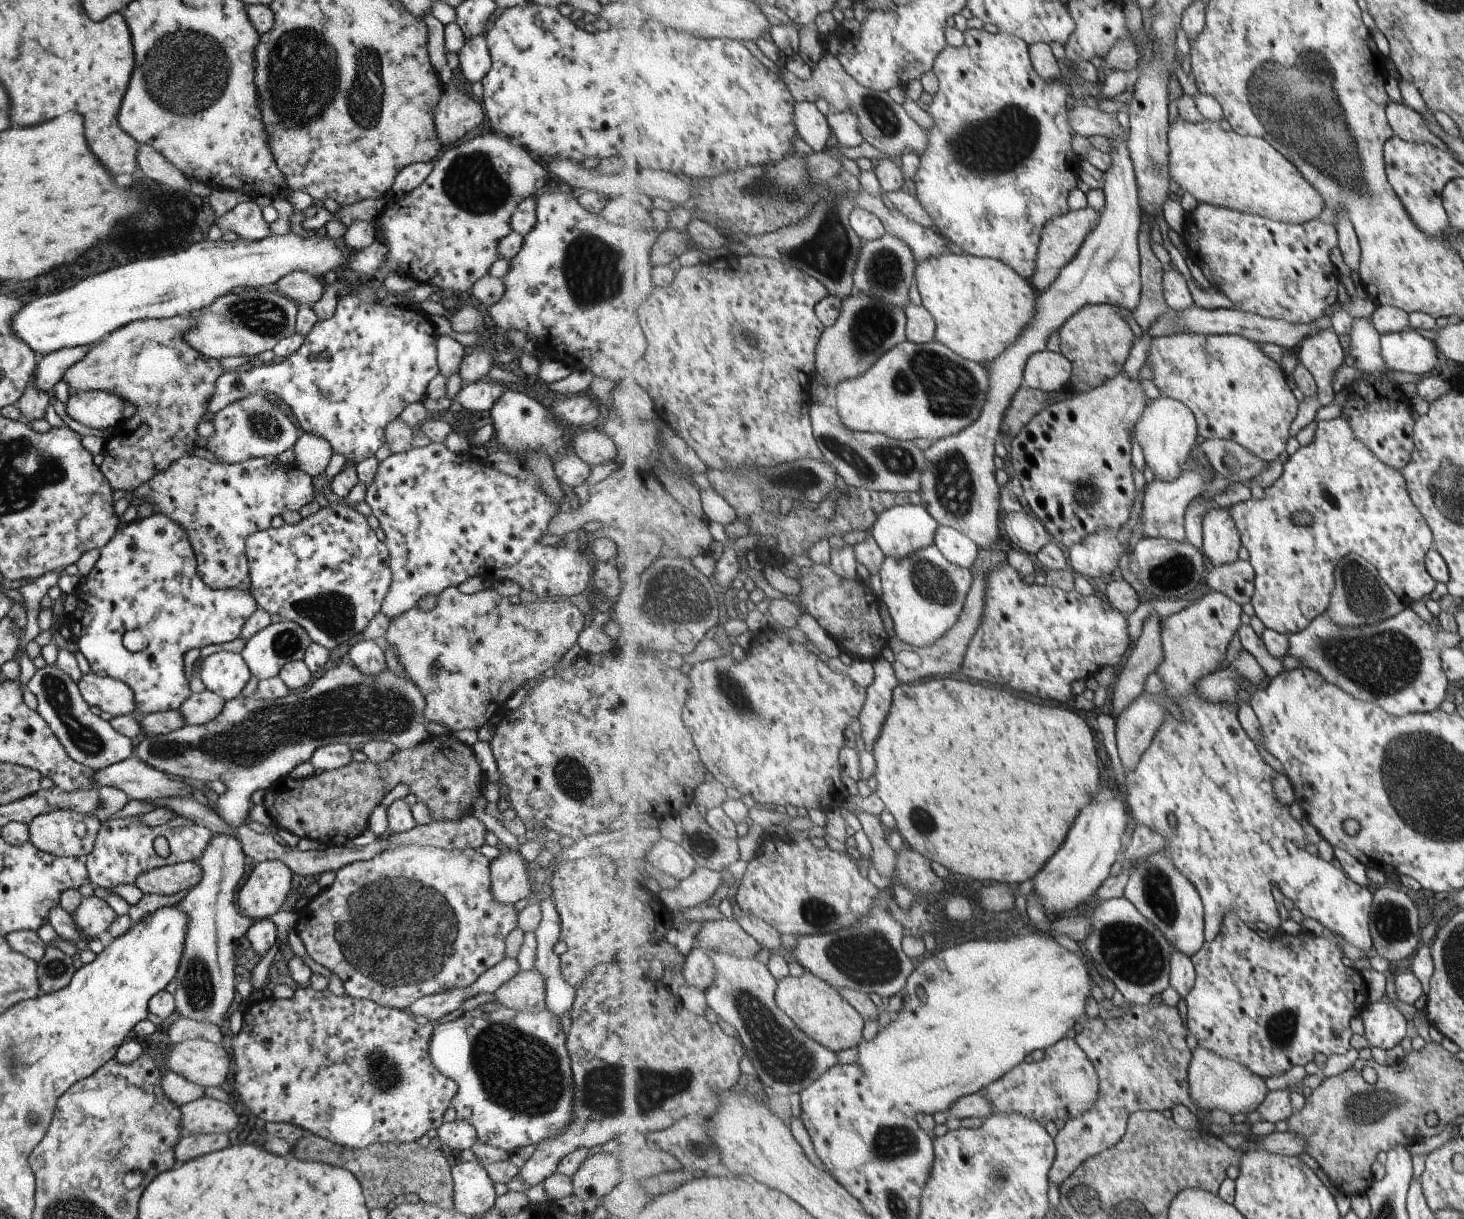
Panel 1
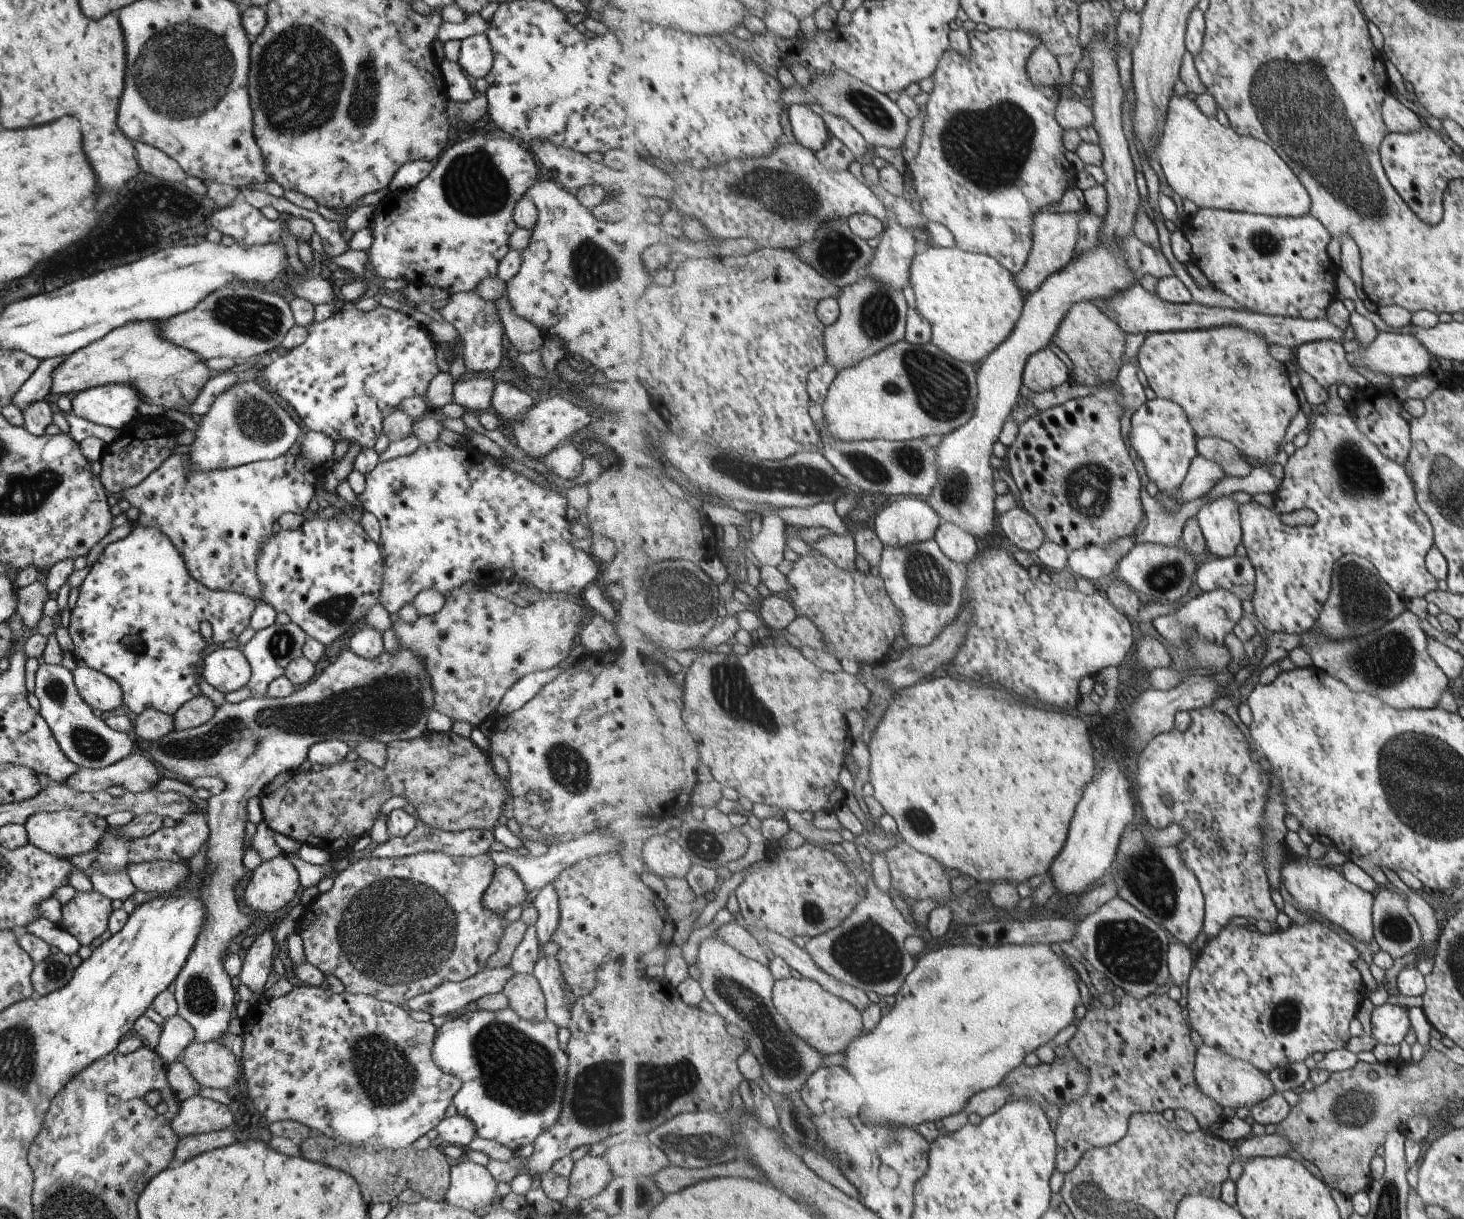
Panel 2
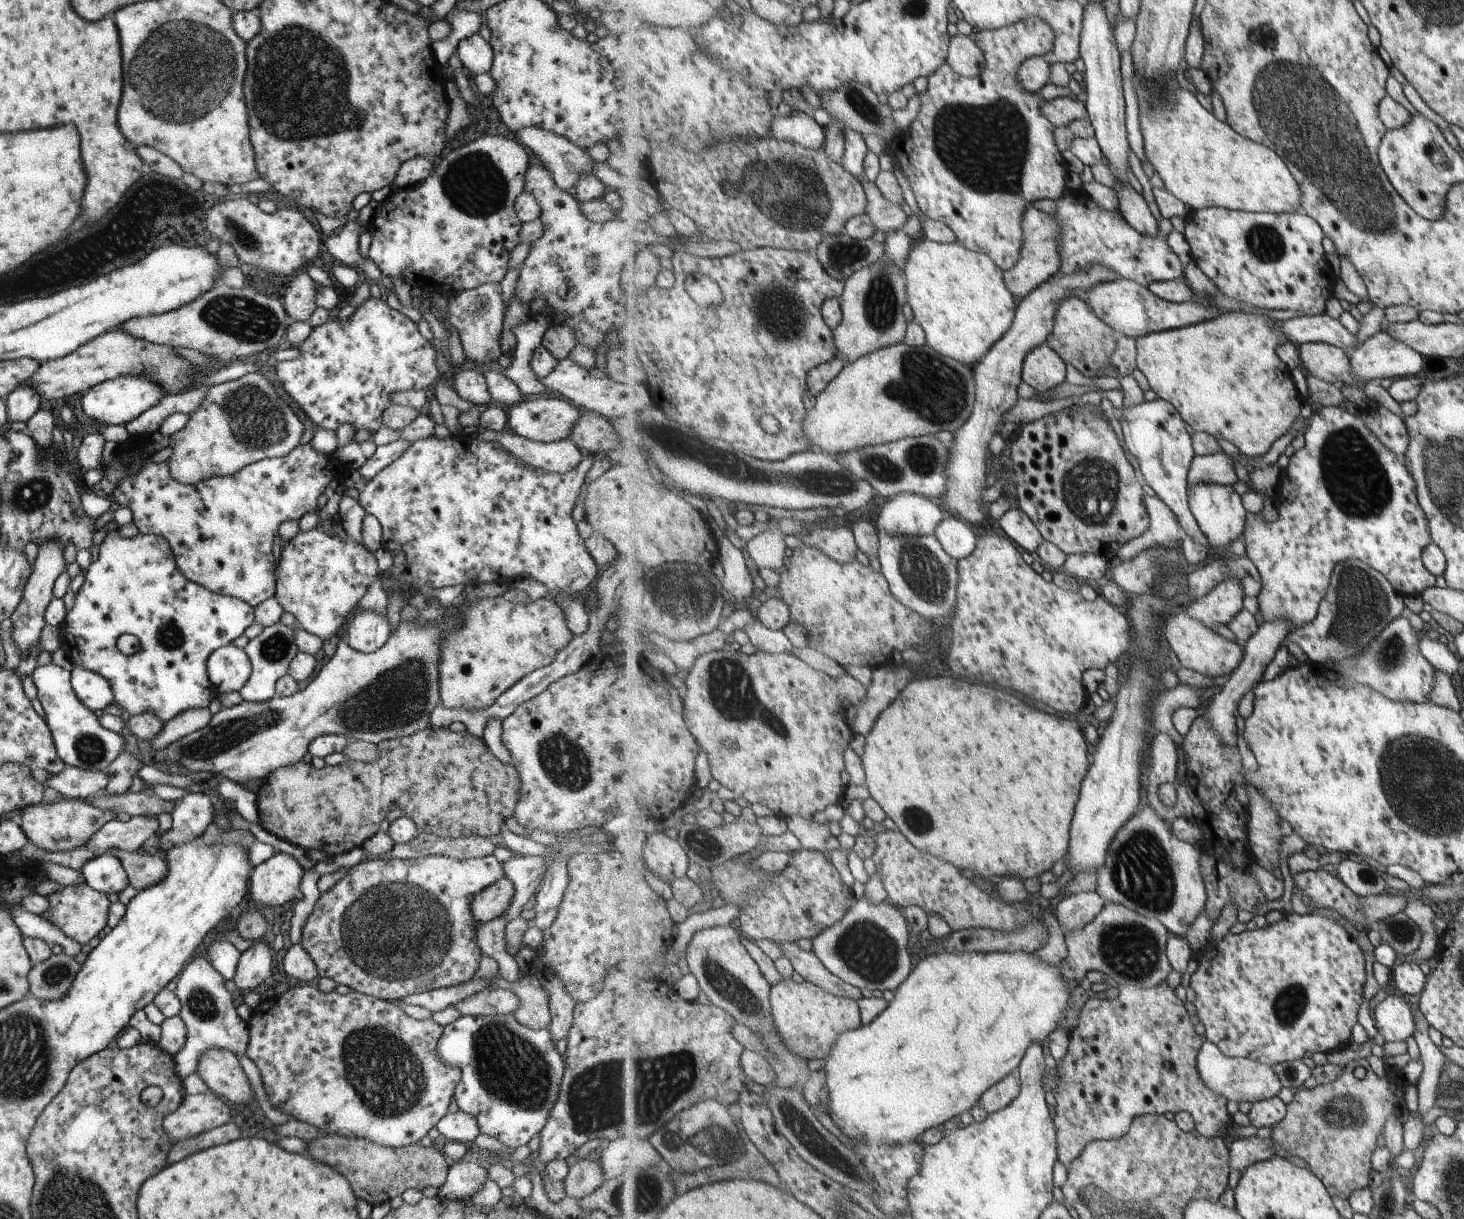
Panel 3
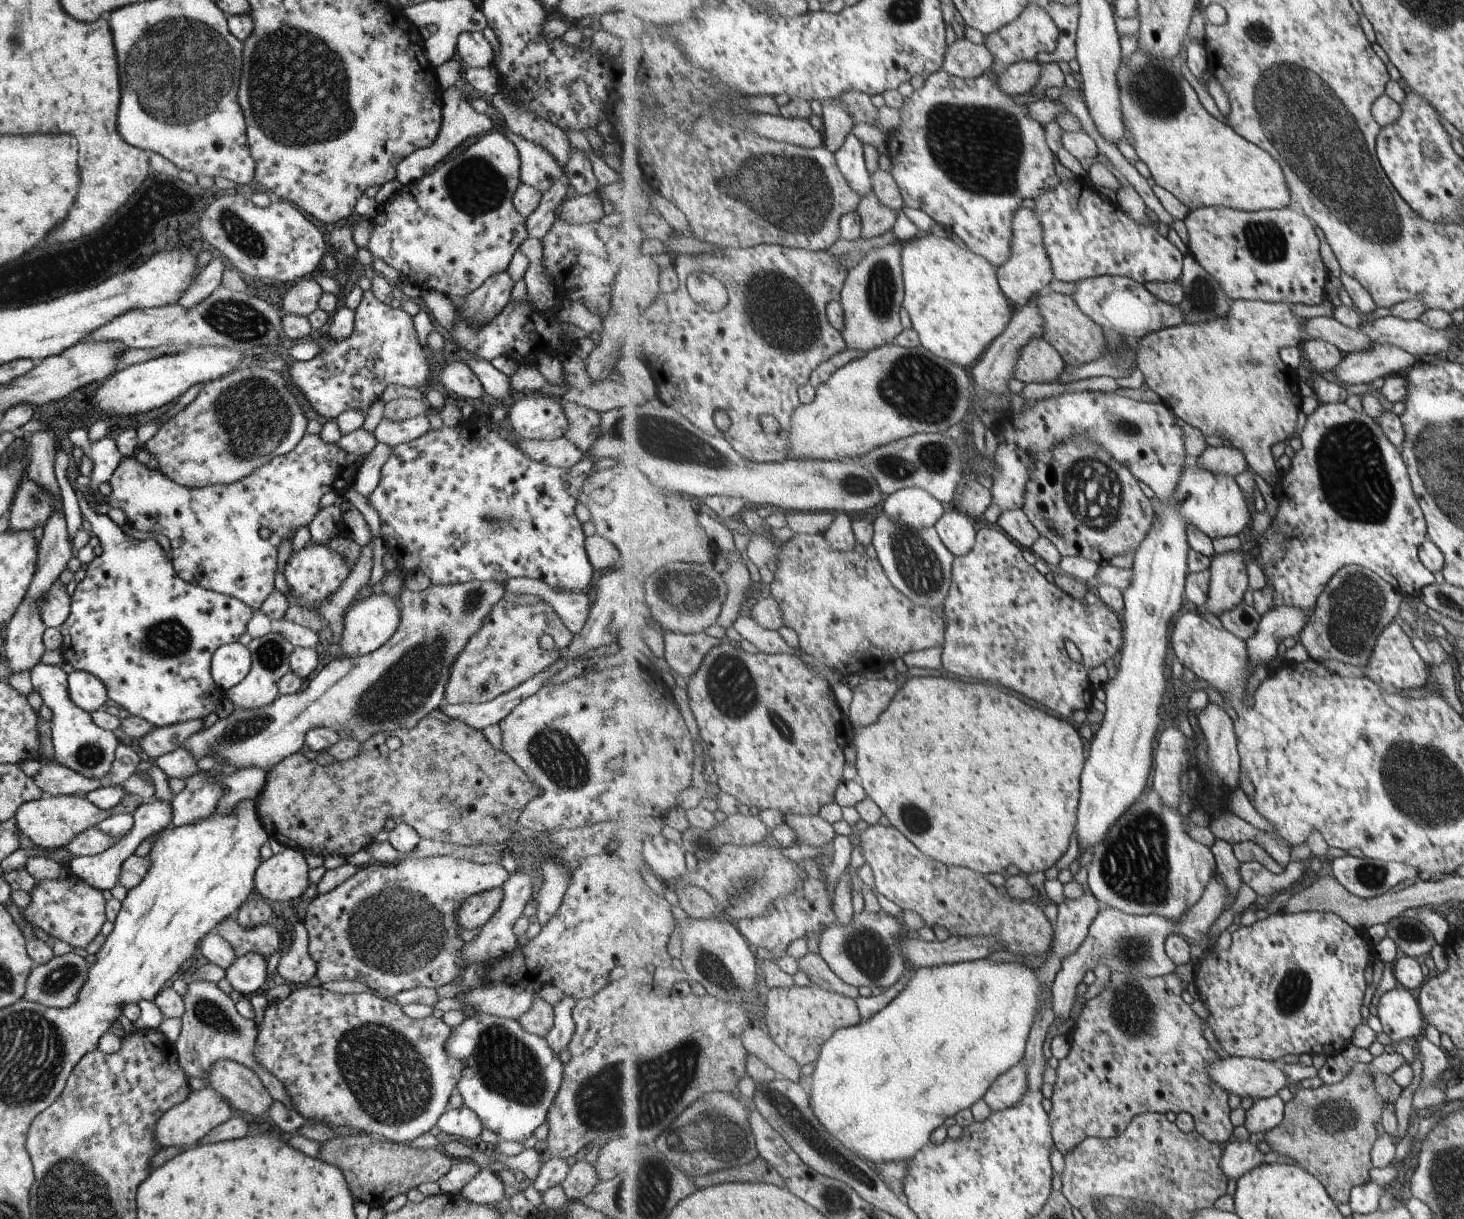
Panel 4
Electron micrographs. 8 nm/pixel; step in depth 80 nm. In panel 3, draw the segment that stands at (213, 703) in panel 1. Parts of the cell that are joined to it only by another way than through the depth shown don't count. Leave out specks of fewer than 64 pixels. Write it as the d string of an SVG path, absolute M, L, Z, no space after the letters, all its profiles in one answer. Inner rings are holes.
M195 707L177 713L173 718L164 722L160 733L149 742L151 748L162 752L164 746L205 726L210 718L207 707Z

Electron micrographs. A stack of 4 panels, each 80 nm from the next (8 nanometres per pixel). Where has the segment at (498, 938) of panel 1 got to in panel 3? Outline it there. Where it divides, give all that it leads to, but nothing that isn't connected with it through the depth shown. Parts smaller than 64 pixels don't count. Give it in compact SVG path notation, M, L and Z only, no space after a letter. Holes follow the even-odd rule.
M427 855L414 859L394 859L391 857L364 857L359 863L345 871L329 890L320 894L317 902L313 903L309 916L300 930L300 945L305 949L309 958L316 966L318 977L331 978L335 984L344 984L351 991L374 996L375 998L401 1003L403 997L416 995L429 989L438 989L458 985L463 981L471 979L475 970L481 951L477 947L478 922L474 921L472 911L472 898L476 897L486 886L493 884L504 875L501 864L493 857L487 855L481 858L470 858L465 860L454 859L445 855Z

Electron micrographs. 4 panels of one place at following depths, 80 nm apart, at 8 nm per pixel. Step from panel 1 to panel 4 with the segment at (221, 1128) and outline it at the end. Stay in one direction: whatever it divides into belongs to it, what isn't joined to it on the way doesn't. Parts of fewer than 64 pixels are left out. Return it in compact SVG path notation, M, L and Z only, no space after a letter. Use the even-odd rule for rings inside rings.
M209 1086L191 1091L183 1102L166 1110L155 1123L154 1139L159 1146L189 1147L205 1136L212 1128L231 1117L227 1103Z

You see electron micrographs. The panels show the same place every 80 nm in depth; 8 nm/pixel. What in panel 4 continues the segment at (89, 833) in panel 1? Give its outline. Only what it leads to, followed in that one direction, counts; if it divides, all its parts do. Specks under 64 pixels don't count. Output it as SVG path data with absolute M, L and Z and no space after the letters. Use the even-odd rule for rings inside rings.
M57 795L21 804L15 811L13 819L17 830L27 836L29 842L36 848L54 851L57 848L65 847L80 832L95 827L97 823L116 815L123 809L123 806L120 805L103 810L91 804L85 797Z

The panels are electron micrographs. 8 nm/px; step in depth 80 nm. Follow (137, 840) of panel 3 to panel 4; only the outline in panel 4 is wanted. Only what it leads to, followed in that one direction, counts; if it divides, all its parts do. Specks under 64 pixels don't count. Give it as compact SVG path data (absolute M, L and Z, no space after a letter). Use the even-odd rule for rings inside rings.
M91 827L80 832L63 848L66 848L73 858L90 857L103 852L121 839L121 837L109 836L97 827Z

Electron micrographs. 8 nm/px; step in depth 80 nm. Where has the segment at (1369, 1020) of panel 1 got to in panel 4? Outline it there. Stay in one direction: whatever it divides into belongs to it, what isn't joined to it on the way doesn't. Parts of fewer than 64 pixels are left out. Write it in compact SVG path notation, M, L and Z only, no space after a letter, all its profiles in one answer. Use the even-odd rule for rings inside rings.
M1398 986L1379 998L1377 1016L1383 1031L1393 1040L1401 1042L1407 1038L1418 1040L1426 1026L1420 1002L1411 990Z

